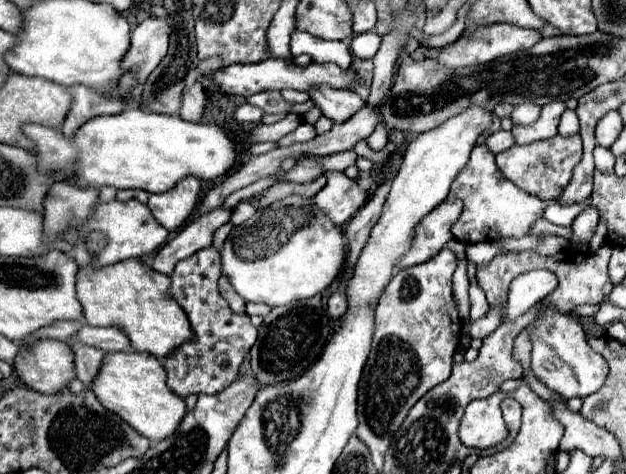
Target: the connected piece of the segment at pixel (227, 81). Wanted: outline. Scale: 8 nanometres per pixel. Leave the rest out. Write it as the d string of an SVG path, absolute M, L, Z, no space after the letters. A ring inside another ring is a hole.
M266 59L260 63L250 63L250 65L226 65L214 73L210 73L210 79L218 85L218 89L222 93L228 95L242 95L242 97L250 97L254 93L260 93L264 89L296 89L296 91L308 91L312 85L330 85L336 89L346 89L350 83L356 81L356 75L352 69L340 69L332 63L312 63L308 67L298 67L294 63L288 61L280 61L280 59Z

